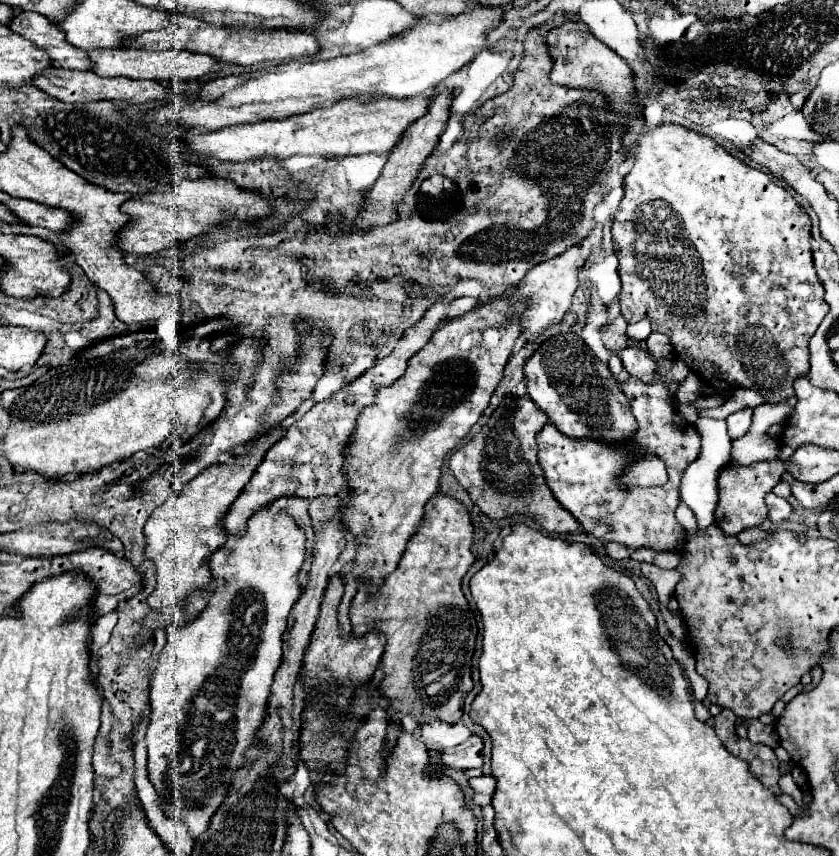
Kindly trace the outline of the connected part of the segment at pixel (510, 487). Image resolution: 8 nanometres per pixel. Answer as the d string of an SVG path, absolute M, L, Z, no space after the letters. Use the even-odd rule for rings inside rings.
M508 396L494 410L488 424L464 448L452 454L448 464L458 482L468 490L470 500L478 504L488 518L526 516L538 522L550 534L566 534L574 532L578 522L552 496L536 456L536 434L546 422L548 416L528 396Z

